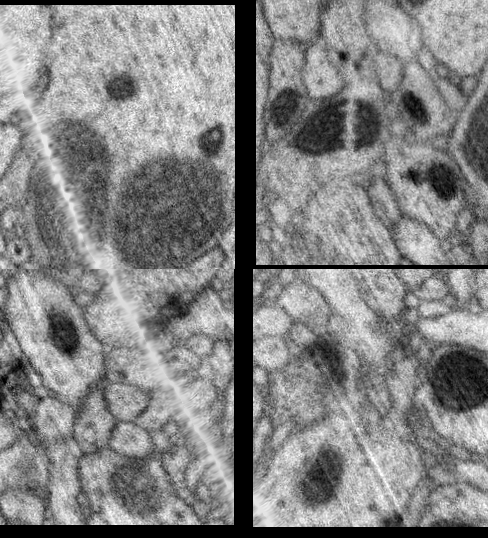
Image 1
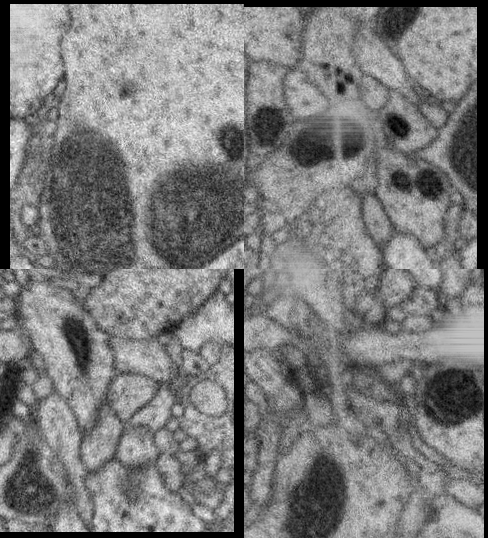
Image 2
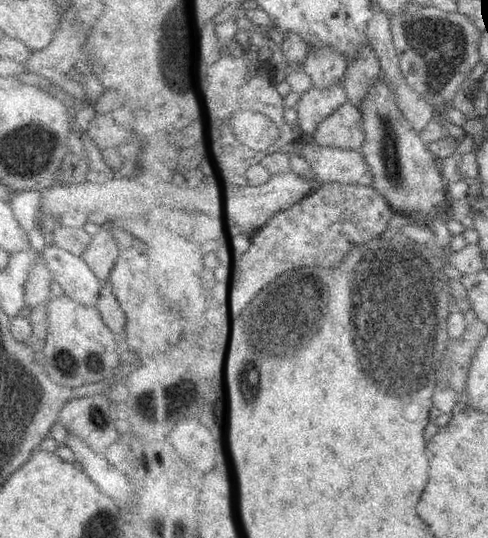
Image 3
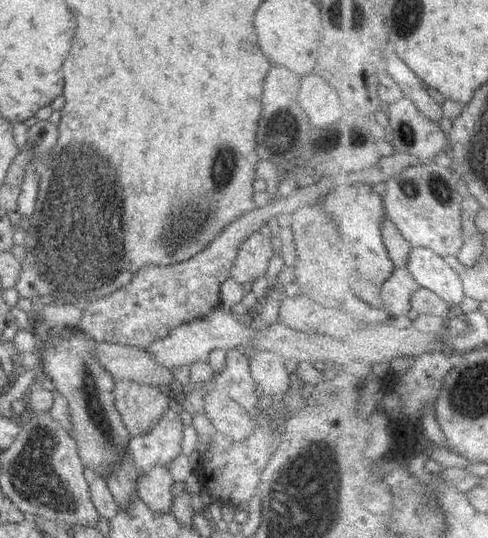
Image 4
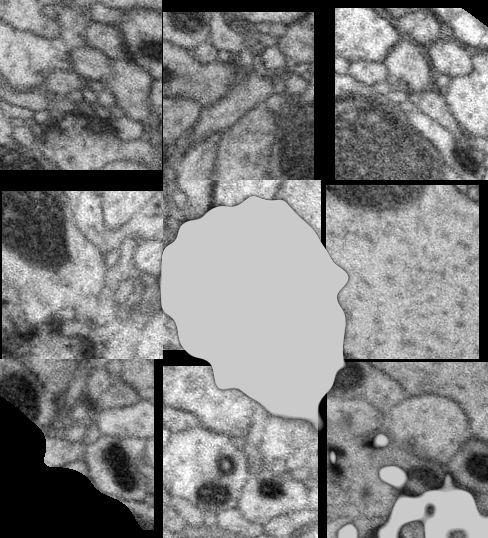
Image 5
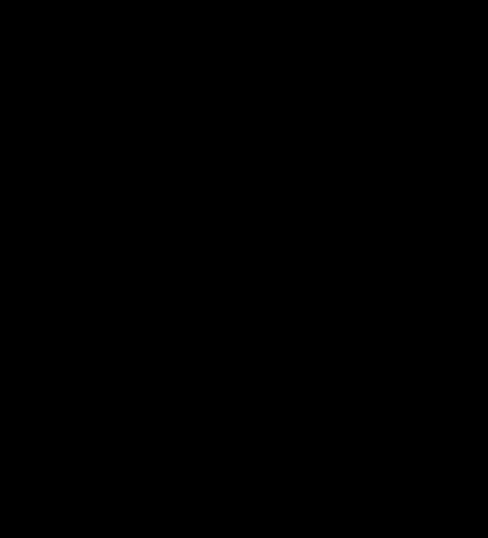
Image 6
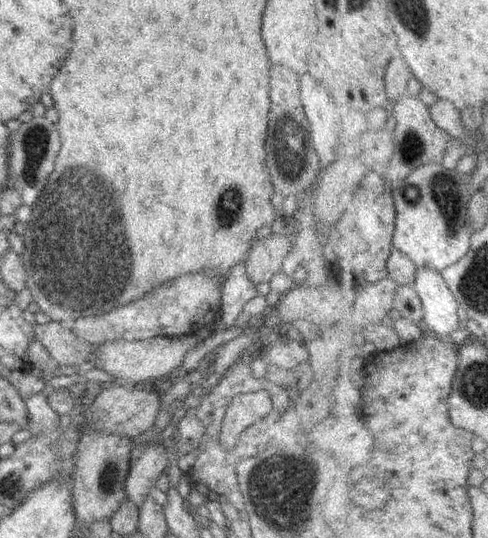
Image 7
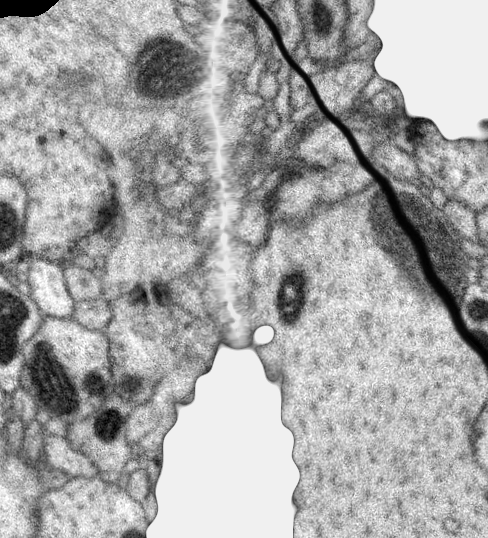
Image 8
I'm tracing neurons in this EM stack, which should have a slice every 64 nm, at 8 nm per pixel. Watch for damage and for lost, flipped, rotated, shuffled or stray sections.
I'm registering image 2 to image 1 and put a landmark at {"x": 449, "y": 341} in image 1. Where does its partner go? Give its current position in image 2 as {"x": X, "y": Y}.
{"x": 437, "y": 361}

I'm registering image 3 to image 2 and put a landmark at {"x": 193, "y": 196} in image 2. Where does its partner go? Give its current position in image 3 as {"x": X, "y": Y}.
{"x": 289, "y": 340}

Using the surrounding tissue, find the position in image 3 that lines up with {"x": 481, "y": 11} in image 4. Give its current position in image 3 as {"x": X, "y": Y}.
{"x": 19, "y": 537}

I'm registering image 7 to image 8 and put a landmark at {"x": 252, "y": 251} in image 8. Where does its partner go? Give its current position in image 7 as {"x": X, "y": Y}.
{"x": 245, "y": 268}

